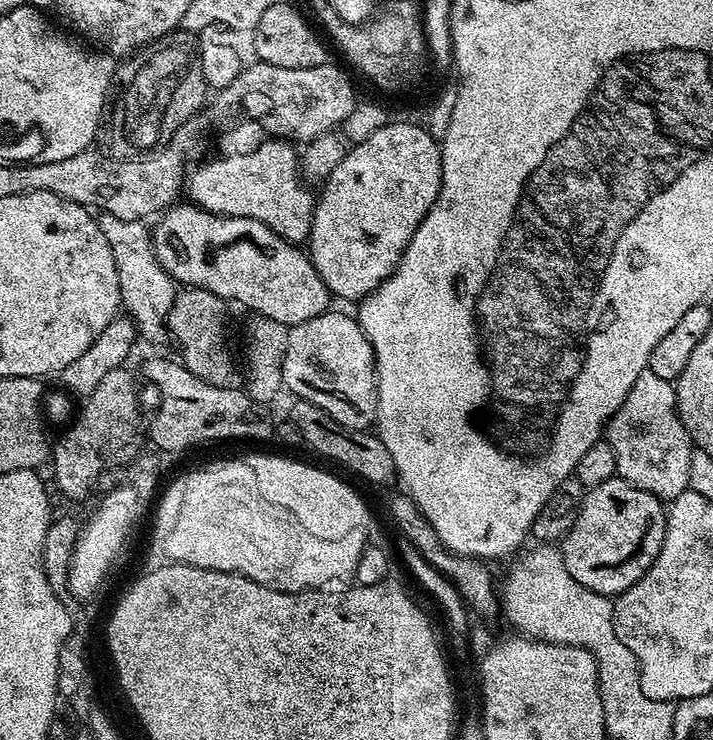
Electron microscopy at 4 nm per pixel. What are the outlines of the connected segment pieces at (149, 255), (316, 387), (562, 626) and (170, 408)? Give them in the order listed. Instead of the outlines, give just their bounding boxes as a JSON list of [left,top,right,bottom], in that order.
[[98,214,178,340],[281,310,376,430],[502,543,612,653],[144,360,273,452]]

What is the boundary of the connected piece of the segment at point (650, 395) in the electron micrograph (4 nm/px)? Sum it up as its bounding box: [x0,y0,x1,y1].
[606,371,694,502]

